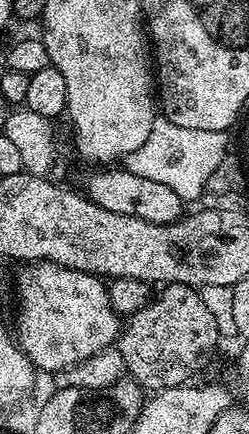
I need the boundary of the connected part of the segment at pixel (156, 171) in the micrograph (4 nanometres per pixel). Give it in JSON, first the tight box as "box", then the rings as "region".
{"box":[124,116,229,201],"region":[[[163,116],[152,124],[147,140],[135,152],[125,155],[124,169],[149,180],[158,181],[179,193],[182,201],[197,201],[204,195],[205,185],[229,152],[229,137],[226,131],[215,132],[203,129],[182,128]]]}

